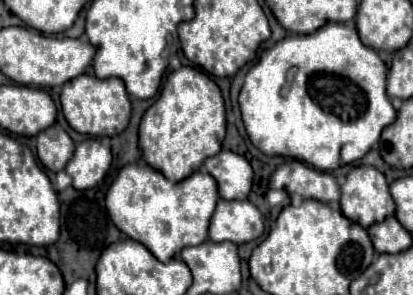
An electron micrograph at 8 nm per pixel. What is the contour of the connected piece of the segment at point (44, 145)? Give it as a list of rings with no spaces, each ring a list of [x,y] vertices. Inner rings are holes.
[[[50,126],[36,136],[36,154],[44,168],[58,172],[72,158],[74,142],[60,126]]]

